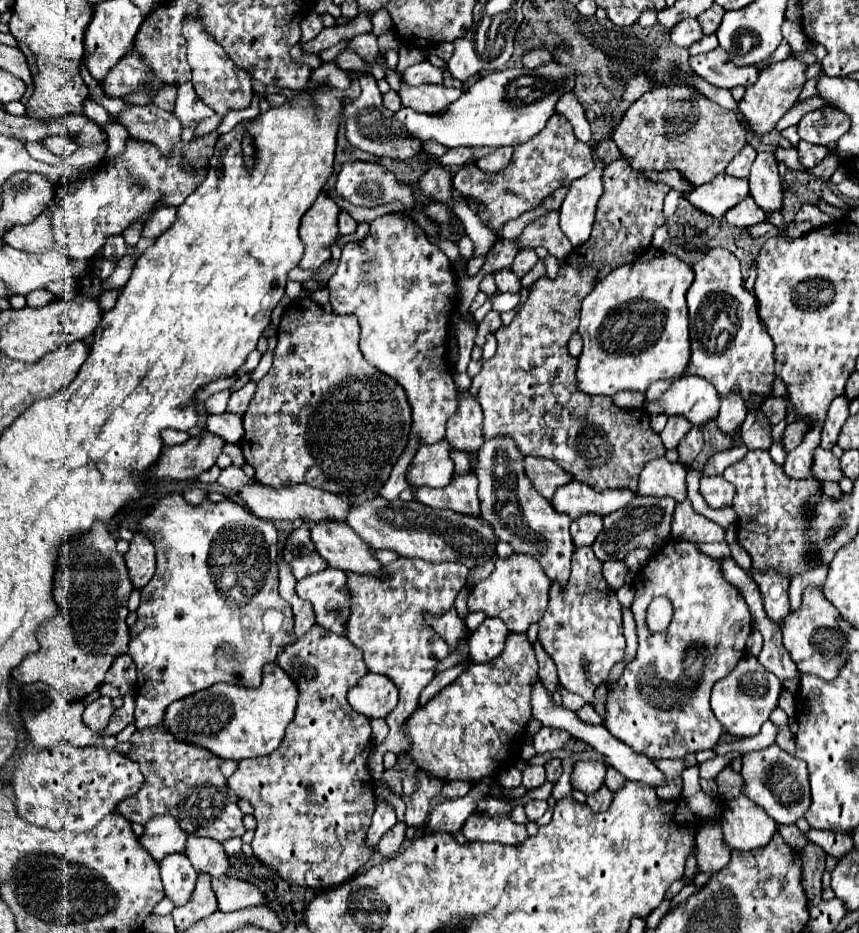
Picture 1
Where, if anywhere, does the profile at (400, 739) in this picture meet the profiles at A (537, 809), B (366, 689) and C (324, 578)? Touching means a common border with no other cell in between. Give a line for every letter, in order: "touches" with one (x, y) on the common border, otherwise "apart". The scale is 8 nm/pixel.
A: apart
B: touches (394, 683)
C: touches (350, 603)

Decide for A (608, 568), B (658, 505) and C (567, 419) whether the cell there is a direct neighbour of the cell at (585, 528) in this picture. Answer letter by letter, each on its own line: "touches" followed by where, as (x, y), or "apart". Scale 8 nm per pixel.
A: apart
B: touches (599, 531)
C: apart

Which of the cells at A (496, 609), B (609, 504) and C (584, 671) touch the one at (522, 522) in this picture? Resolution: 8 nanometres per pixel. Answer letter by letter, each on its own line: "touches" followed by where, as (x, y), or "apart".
A: touches (537, 562)
B: touches (558, 512)
C: touches (570, 572)

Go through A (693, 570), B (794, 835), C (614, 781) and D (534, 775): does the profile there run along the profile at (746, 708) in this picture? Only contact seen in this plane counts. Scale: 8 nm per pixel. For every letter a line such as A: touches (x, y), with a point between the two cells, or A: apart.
A: touches (713, 711)
B: apart
C: apart
D: apart

